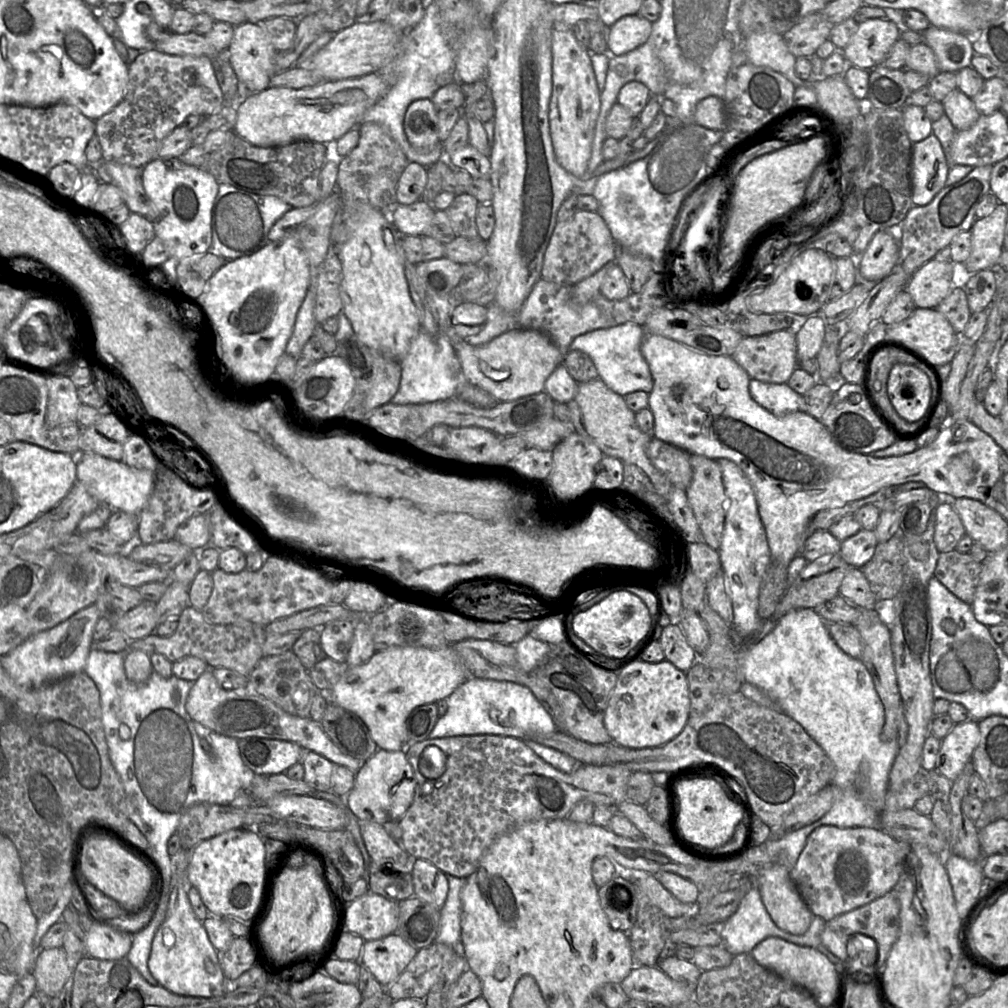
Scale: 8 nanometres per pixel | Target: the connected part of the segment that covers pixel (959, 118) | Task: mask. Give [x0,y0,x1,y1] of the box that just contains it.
[942,89,981,131]

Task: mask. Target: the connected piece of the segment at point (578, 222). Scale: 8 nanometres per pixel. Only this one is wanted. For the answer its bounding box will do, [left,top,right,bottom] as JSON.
[541,210,617,285]

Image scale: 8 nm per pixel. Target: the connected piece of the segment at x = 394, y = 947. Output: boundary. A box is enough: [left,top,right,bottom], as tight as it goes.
[359,933,417,987]

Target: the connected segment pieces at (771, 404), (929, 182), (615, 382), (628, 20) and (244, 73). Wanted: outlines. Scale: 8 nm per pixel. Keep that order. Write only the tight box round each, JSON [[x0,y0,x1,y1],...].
[[749,379,806,415],[911,133,949,206],[569,322,654,396],[607,14,652,55],[228,22,276,97]]

